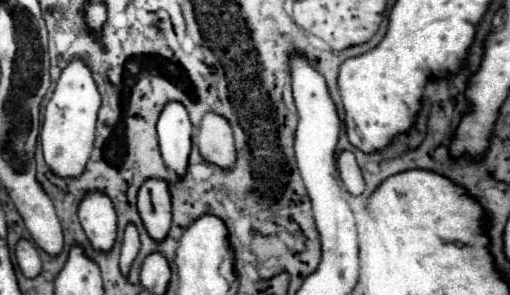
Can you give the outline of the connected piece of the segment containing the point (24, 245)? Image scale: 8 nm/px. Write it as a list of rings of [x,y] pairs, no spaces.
[[[20,239],[16,245],[16,261],[18,261],[18,267],[24,273],[24,277],[34,279],[40,273],[38,251],[36,251],[34,243],[30,243],[26,239]]]

